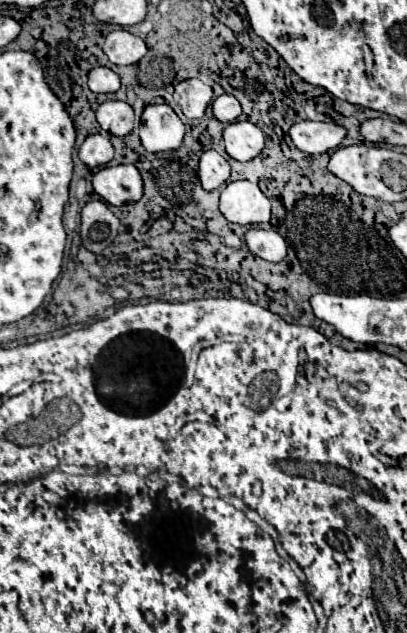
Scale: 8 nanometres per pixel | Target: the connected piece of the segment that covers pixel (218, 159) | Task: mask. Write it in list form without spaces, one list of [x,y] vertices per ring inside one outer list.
[[[206,150],[200,156],[198,164],[198,178],[204,190],[216,190],[222,188],[230,178],[230,164],[224,156],[220,156],[216,150]]]

